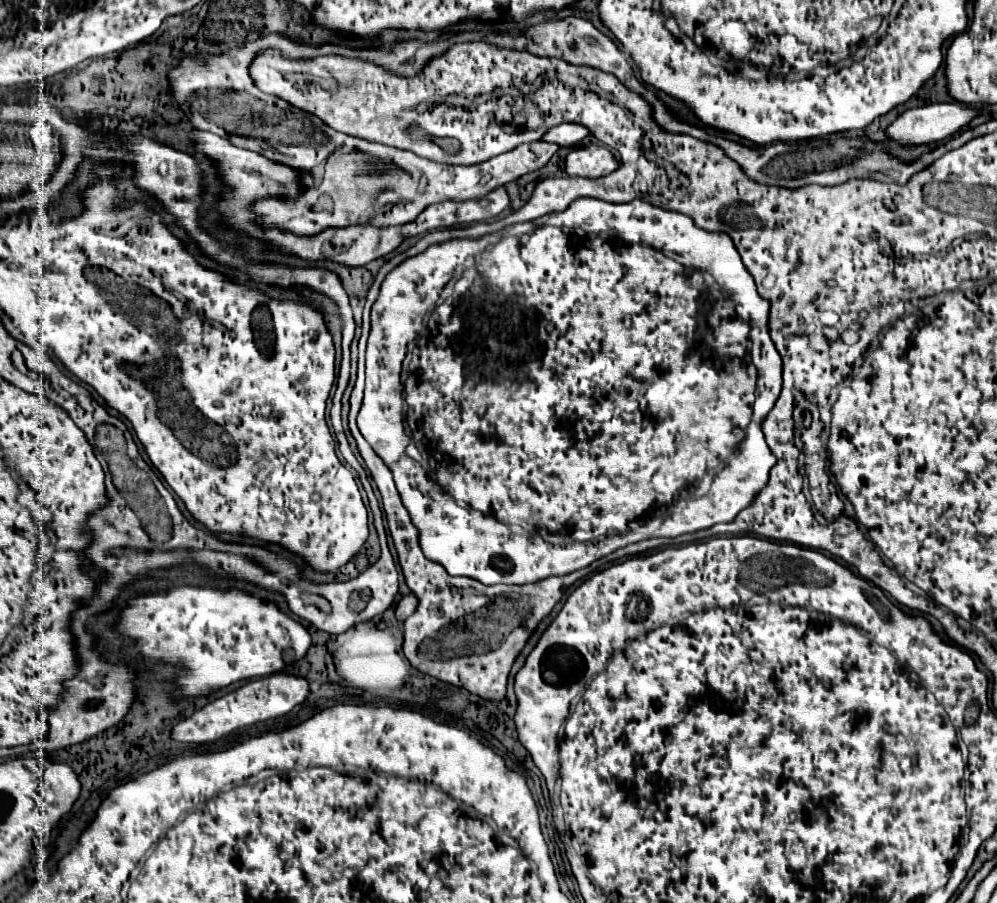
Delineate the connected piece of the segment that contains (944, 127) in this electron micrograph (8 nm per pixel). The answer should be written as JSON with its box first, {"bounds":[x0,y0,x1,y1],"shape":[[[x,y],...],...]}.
{"bounds":[888,104,976,144],"shape":[[[928,104],[906,110],[888,128],[888,136],[902,144],[930,144],[950,138],[976,116],[974,110],[952,104]]]}

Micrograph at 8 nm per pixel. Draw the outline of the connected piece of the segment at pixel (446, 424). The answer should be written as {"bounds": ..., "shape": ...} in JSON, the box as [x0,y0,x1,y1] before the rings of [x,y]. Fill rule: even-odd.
{"bounds":[358,198,782,584],"shape":[[[594,198],[574,200],[574,204],[566,208],[566,212],[554,212],[538,220],[528,220],[526,224],[512,224],[510,228],[504,228],[498,234],[488,234],[478,240],[450,240],[442,244],[432,244],[430,248],[426,248],[426,252],[406,258],[384,278],[380,296],[372,306],[372,330],[370,330],[368,348],[366,348],[365,389],[362,410],[358,414],[360,416],[358,426],[360,426],[362,436],[374,448],[374,452],[382,456],[386,466],[392,470],[402,504],[408,510],[418,530],[418,540],[420,540],[420,548],[424,556],[442,564],[450,576],[468,576],[482,584],[530,584],[530,582],[544,580],[546,576],[566,576],[570,572],[586,568],[588,564],[602,558],[604,554],[610,554],[626,544],[632,544],[630,538],[628,542],[624,542],[622,534],[632,532],[634,524],[642,526],[640,534],[644,536],[646,532],[644,526],[652,518],[652,506],[654,506],[654,536],[678,536],[684,532],[696,532],[702,528],[710,528],[720,522],[732,522],[740,510],[748,508],[756,500],[758,492],[768,484],[768,474],[772,466],[776,464],[776,456],[770,452],[764,440],[762,420],[768,416],[768,412],[772,410],[782,390],[782,358],[778,350],[774,348],[774,342],[768,334],[768,316],[770,316],[770,302],[758,296],[754,278],[750,276],[750,272],[746,272],[746,266],[742,264],[738,250],[734,248],[734,242],[730,240],[728,234],[706,232],[698,228],[694,220],[690,220],[690,216],[652,206],[644,200],[632,200],[628,204],[610,204],[610,202],[594,200]],[[677,258],[682,258],[688,266],[676,262]],[[462,264],[466,264],[466,268],[456,280],[452,296],[442,306],[436,308],[434,304],[442,288],[448,284],[452,270]],[[690,266],[702,272],[692,270]],[[704,272],[714,276],[722,292],[736,304],[738,314],[734,312],[734,304],[730,304],[730,300],[720,290],[706,284]],[[430,310],[432,310],[432,316],[424,324],[422,318]],[[742,314],[752,322],[754,352],[758,352],[758,356],[752,356],[752,364],[758,368],[758,400],[756,402],[754,402],[756,368],[750,364],[750,354],[748,354],[750,322],[742,320]],[[446,324],[458,324],[458,340],[454,340],[454,330],[438,330],[440,326],[446,326]],[[410,340],[414,340],[414,350],[412,350],[412,360],[410,360],[410,374],[404,382],[404,392],[408,392],[406,394],[406,426],[412,432],[410,438],[414,440],[424,462],[428,464],[428,472],[424,472],[424,468],[418,462],[410,460],[404,454],[404,448],[408,444],[408,432],[402,424],[404,398],[402,398],[400,370],[402,370],[402,360],[406,356],[406,346],[410,344]],[[464,358],[472,358],[472,366],[466,366]],[[450,396],[456,396],[456,424],[454,424],[454,406],[450,406]]]}

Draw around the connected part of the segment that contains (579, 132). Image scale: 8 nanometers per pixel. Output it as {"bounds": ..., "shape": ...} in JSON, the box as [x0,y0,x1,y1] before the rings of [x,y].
{"bounds":[544,124,590,148],"shape":[[[560,124],[560,126],[552,128],[552,130],[548,130],[544,140],[556,142],[556,144],[560,144],[564,148],[572,148],[580,140],[584,140],[588,134],[590,134],[590,130],[586,126],[582,126],[582,124]]]}

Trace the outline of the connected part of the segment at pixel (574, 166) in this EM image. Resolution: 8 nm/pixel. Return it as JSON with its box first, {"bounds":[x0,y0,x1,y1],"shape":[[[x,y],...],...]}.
{"bounds":[566,146,618,178],"shape":[[[586,146],[586,148],[572,148],[566,156],[566,172],[570,176],[584,176],[584,178],[600,178],[618,168],[618,160],[612,152],[604,146]]]}

